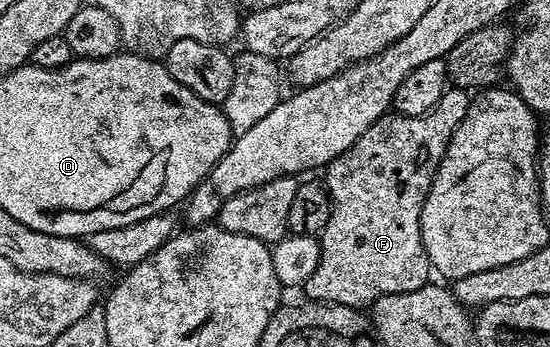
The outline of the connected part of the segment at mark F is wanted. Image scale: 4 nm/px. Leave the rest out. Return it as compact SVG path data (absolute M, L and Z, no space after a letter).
M448 87L425 115L410 117L388 112L377 119L377 123L373 123L373 127L369 127L369 131L365 131L365 135L361 135L353 147L349 147L349 151L329 162L325 167L325 184L327 194L331 197L329 223L325 223L319 237L321 255L317 269L301 286L302 292L307 292L312 302L367 307L386 293L417 291L422 285L428 284L430 277L427 276L432 276L433 270L427 252L423 250L419 226L421 207L449 147L449 139L461 119L465 119L465 111L469 111L470 106L468 90Z

